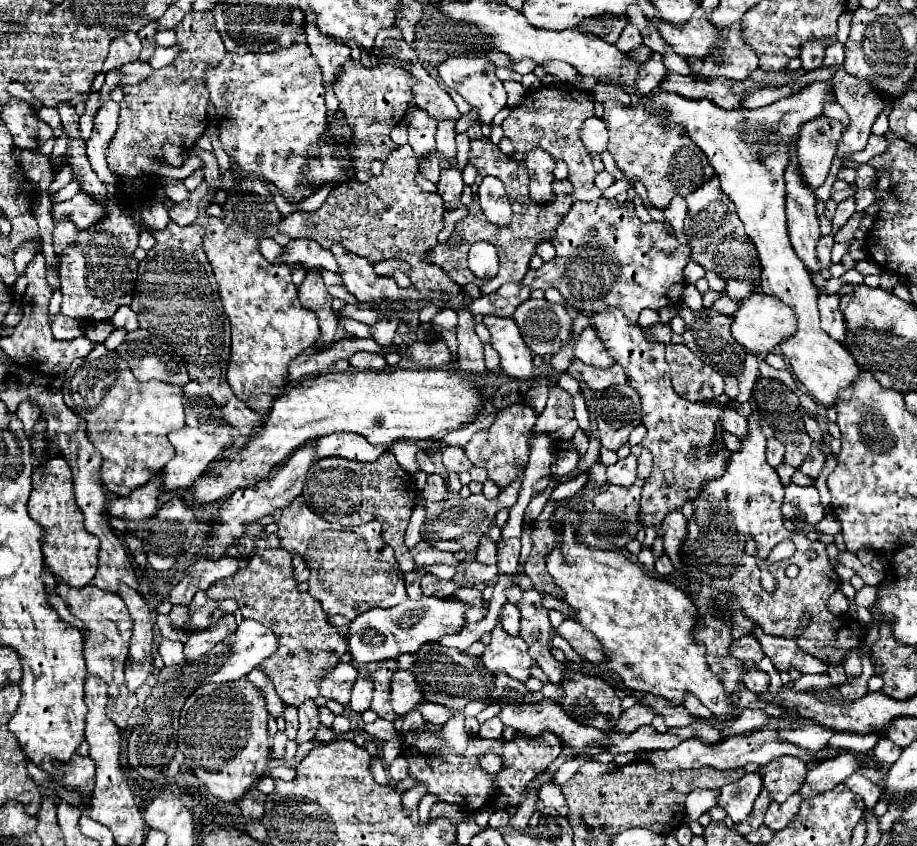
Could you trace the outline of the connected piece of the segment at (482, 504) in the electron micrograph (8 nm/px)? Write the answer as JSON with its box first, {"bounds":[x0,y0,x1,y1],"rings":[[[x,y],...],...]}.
{"bounds":[418,476,522,554],"rings":[[[522,476],[516,478],[510,486],[502,488],[502,492],[496,500],[488,500],[484,494],[472,494],[470,498],[454,496],[454,498],[442,500],[442,502],[430,502],[430,500],[424,500],[424,496],[420,496],[420,492],[418,492],[418,502],[422,502],[424,510],[426,510],[426,520],[422,524],[422,538],[426,542],[430,542],[432,546],[436,546],[438,550],[448,550],[448,552],[464,550],[470,554],[476,552],[480,538],[488,534],[496,512],[502,508],[510,508],[516,502],[520,484],[522,484]]]}

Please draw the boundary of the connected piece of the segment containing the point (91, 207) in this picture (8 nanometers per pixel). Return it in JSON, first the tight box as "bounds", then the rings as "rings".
{"bounds":[52,190,106,230],"rings":[[[80,190],[72,200],[60,202],[52,206],[54,220],[72,220],[80,230],[98,224],[106,216],[104,200],[96,200],[96,196],[88,196]]]}

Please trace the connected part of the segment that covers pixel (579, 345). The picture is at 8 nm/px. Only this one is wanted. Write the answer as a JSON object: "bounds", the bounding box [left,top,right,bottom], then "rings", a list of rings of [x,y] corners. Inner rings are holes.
{"bounds":[574,326,614,368],"rings":[[[588,326],[578,336],[576,346],[574,346],[574,358],[582,360],[588,366],[596,366],[596,368],[608,368],[614,362],[608,348],[604,348],[602,340],[598,338],[598,334],[592,326]]]}

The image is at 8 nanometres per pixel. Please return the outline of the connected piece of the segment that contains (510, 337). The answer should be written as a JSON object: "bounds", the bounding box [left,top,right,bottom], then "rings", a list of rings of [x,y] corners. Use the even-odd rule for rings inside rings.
{"bounds":[484,316,534,380],"rings":[[[484,316],[484,324],[492,334],[492,348],[500,354],[502,370],[514,380],[532,380],[534,354],[526,346],[512,318]]]}

